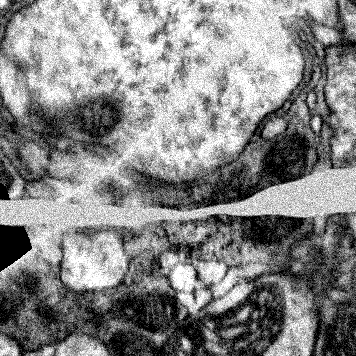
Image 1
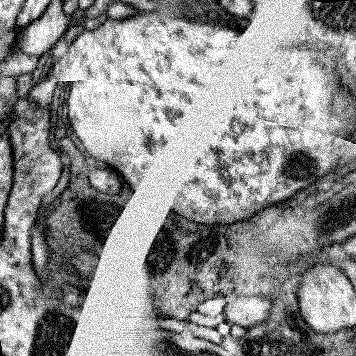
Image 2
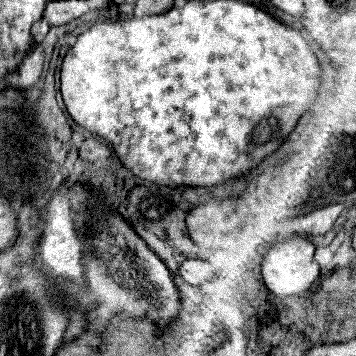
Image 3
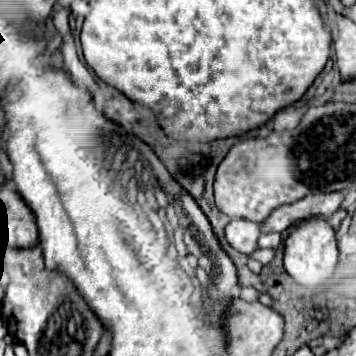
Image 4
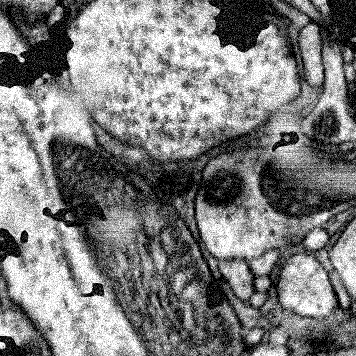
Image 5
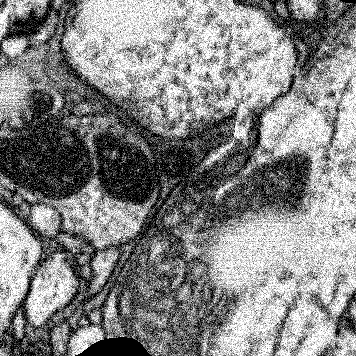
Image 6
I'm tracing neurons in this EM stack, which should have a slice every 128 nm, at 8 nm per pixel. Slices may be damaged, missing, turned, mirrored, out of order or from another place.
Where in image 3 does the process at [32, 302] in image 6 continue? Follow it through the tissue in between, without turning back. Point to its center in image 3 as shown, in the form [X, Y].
[291, 271]

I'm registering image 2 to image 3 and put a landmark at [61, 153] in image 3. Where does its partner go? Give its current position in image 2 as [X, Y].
[64, 175]

